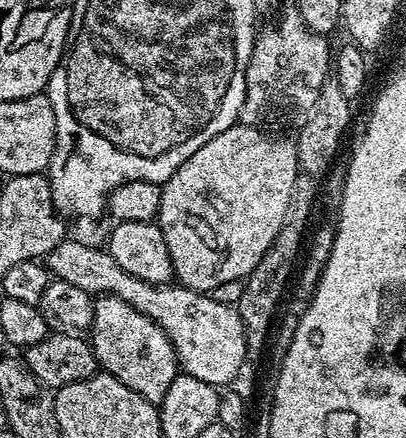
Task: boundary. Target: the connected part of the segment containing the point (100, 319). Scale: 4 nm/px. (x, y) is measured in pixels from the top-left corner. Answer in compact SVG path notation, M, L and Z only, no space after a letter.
M100 295L95 299L95 312L89 328L89 342L95 351L95 359L100 368L106 374L117 377L117 381L121 381L121 385L129 385L129 389L133 389L133 393L141 393L141 397L145 397L145 401L150 403L158 405L168 392L169 385L173 385L176 375L180 374L179 359L175 355L169 337L153 320L145 317L145 313L137 313L137 309L133 309L133 305L121 301L121 297Z

